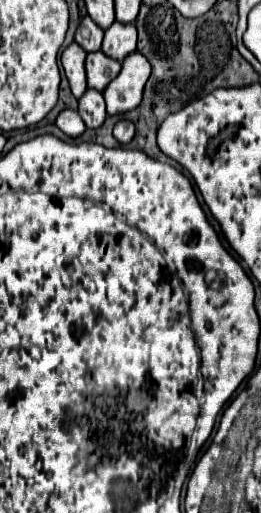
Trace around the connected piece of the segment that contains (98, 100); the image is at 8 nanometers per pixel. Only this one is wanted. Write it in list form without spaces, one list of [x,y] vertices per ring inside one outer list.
[[[88,89],[84,93],[84,97],[80,99],[80,107],[78,113],[84,121],[84,125],[88,129],[98,129],[104,121],[106,121],[106,105],[104,105],[104,97],[92,89]]]

